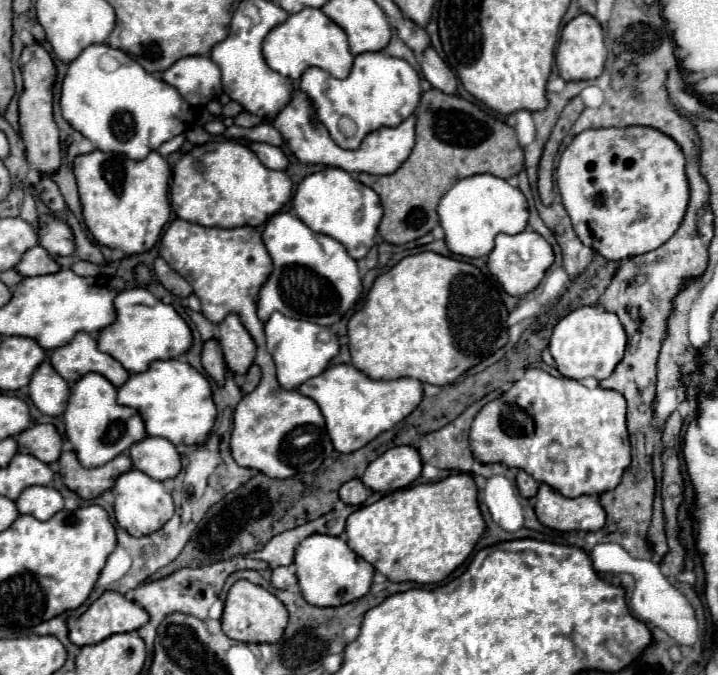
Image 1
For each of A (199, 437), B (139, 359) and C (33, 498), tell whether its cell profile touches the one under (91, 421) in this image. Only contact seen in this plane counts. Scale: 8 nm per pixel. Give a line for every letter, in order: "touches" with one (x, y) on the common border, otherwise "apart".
A: touches (134, 408)
B: apart
C: apart

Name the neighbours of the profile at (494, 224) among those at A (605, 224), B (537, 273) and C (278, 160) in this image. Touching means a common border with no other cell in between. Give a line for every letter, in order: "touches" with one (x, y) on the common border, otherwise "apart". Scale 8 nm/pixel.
A: apart
B: touches (503, 233)
C: apart

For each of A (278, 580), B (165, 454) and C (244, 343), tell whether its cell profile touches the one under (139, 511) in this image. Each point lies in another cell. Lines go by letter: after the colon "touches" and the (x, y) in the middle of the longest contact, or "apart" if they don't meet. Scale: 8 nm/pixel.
A: apart
B: touches (148, 475)
C: apart

